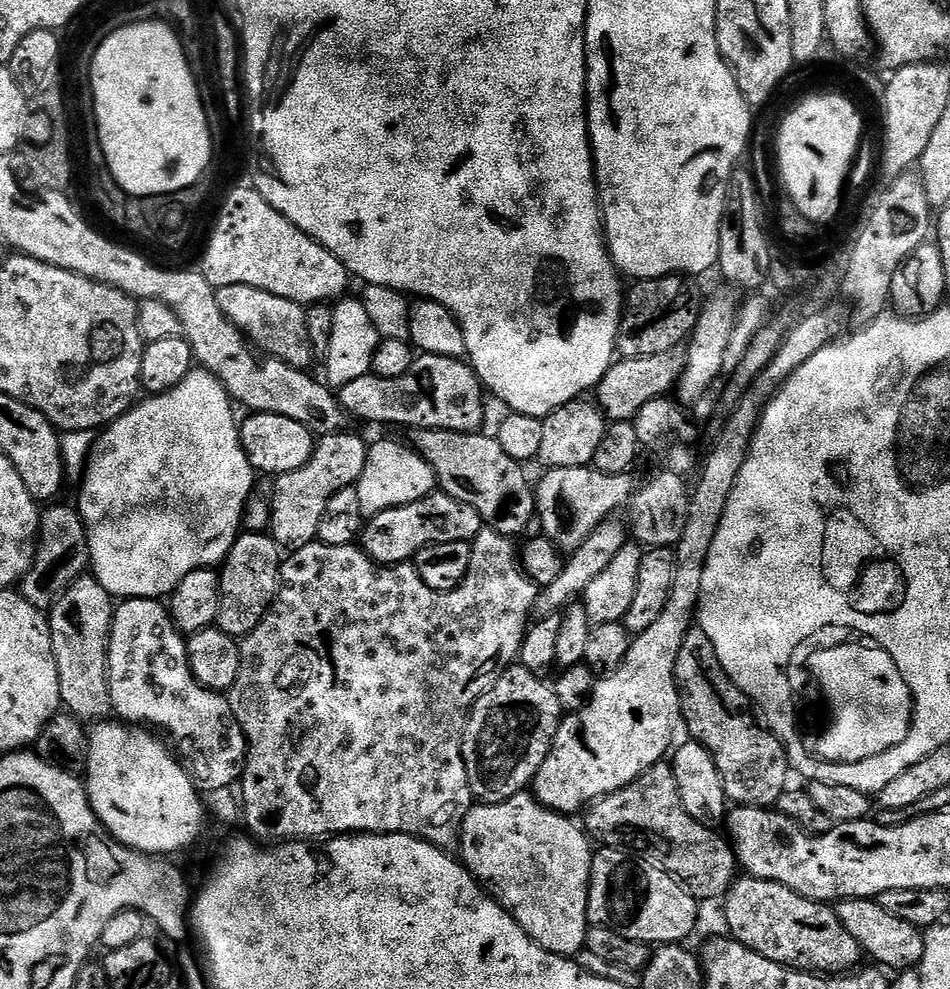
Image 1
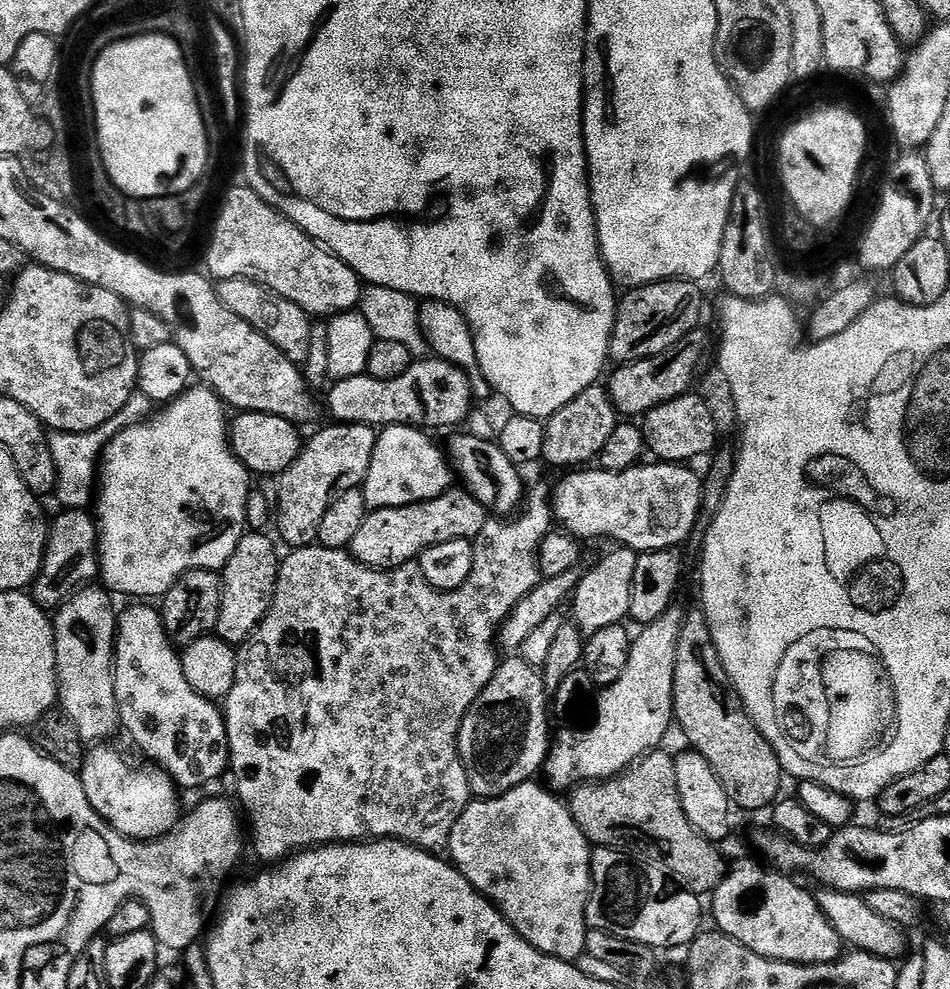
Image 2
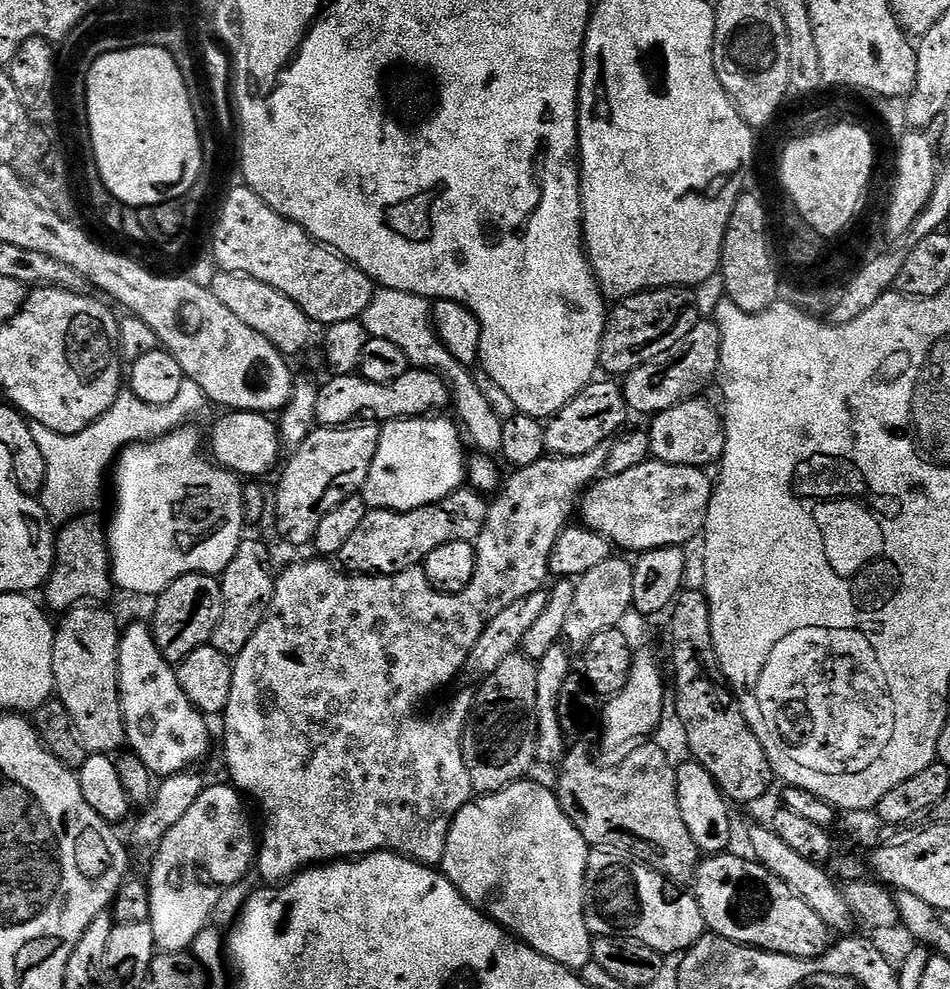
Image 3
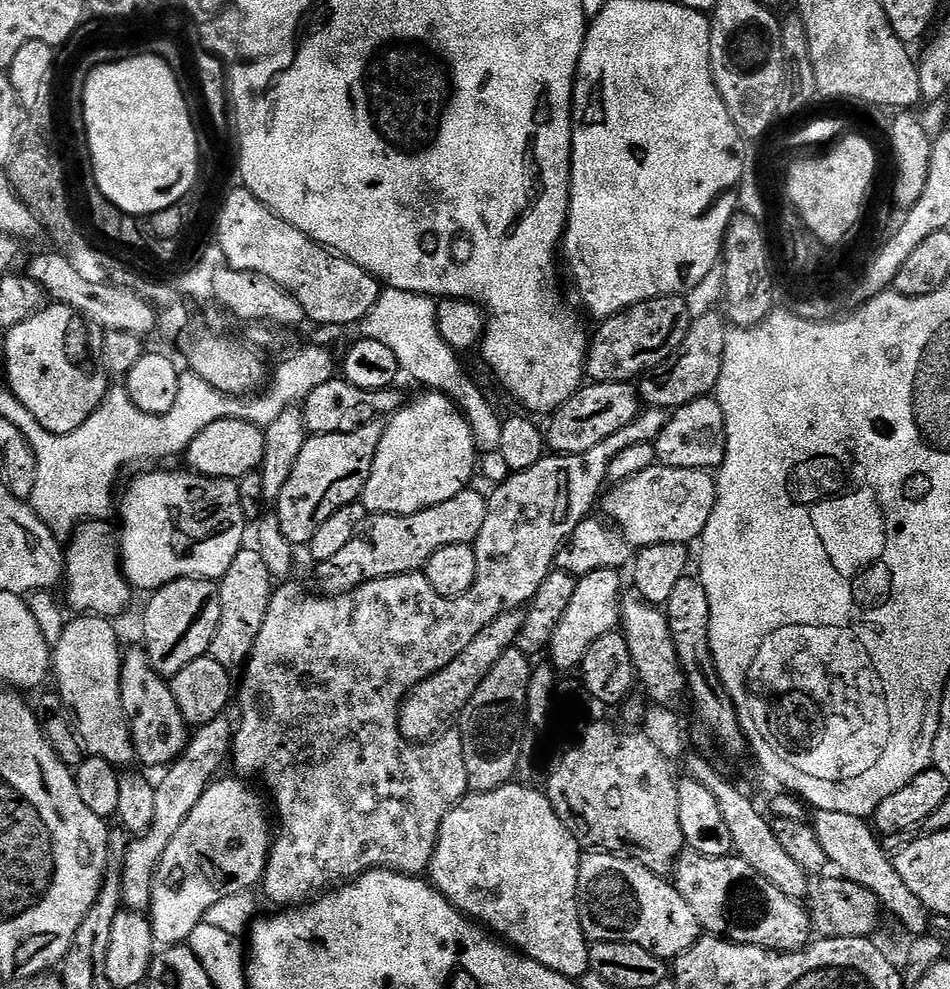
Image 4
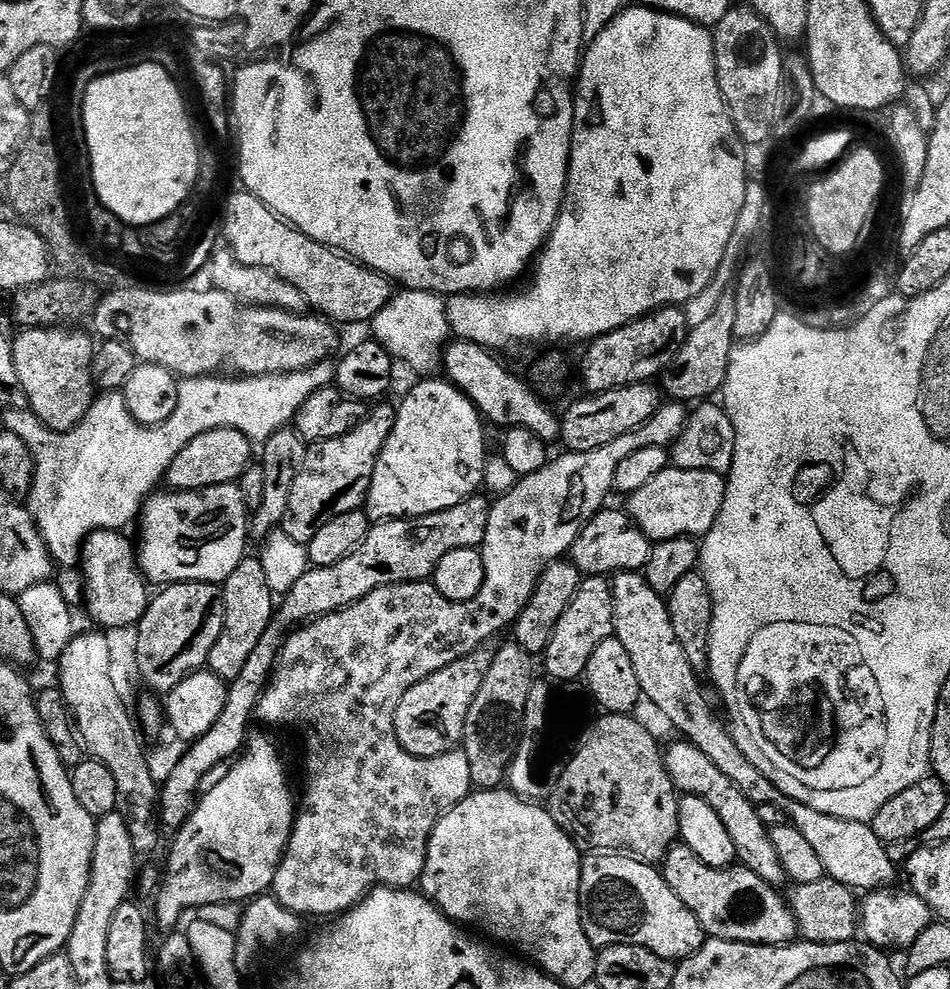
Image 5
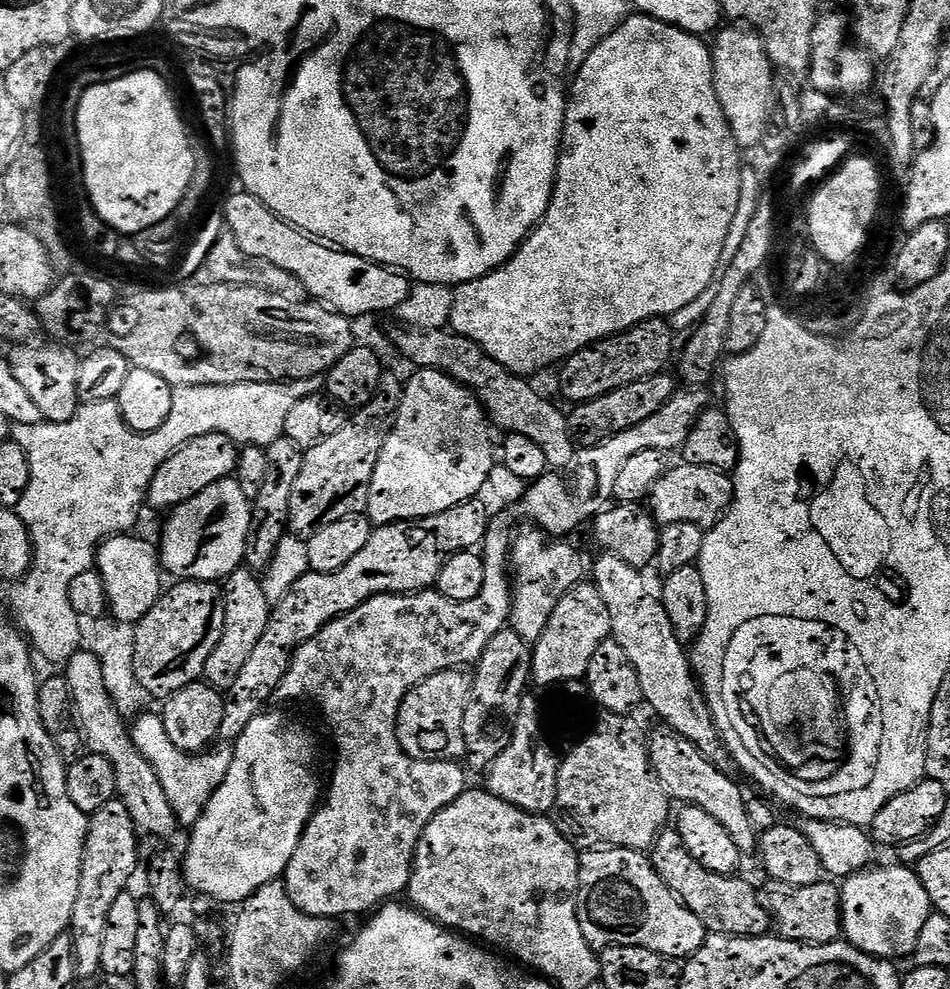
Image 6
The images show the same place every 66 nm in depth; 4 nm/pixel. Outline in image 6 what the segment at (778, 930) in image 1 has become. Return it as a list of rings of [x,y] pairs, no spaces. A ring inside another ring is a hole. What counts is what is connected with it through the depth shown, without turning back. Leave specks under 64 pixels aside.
[[[665,827],[657,836],[650,849],[650,859],[652,869],[659,874],[662,882],[666,882],[669,890],[704,923],[709,933],[751,938],[763,936],[769,931],[770,913],[758,895],[758,888],[739,880],[739,875],[723,876],[698,866],[690,850],[686,850],[682,834],[678,834],[675,827]]]

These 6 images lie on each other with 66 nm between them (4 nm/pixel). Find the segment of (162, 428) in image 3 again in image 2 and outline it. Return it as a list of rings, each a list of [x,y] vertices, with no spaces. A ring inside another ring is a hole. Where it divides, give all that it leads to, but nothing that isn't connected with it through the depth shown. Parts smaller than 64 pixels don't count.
[[[134,394],[126,406],[110,422],[89,432],[52,432],[48,438],[50,454],[56,467],[56,490],[54,499],[64,510],[84,510],[93,503],[94,493],[98,488],[98,469],[104,454],[104,447],[119,434],[123,428],[141,424],[143,420],[153,415],[154,405],[150,398]]]

